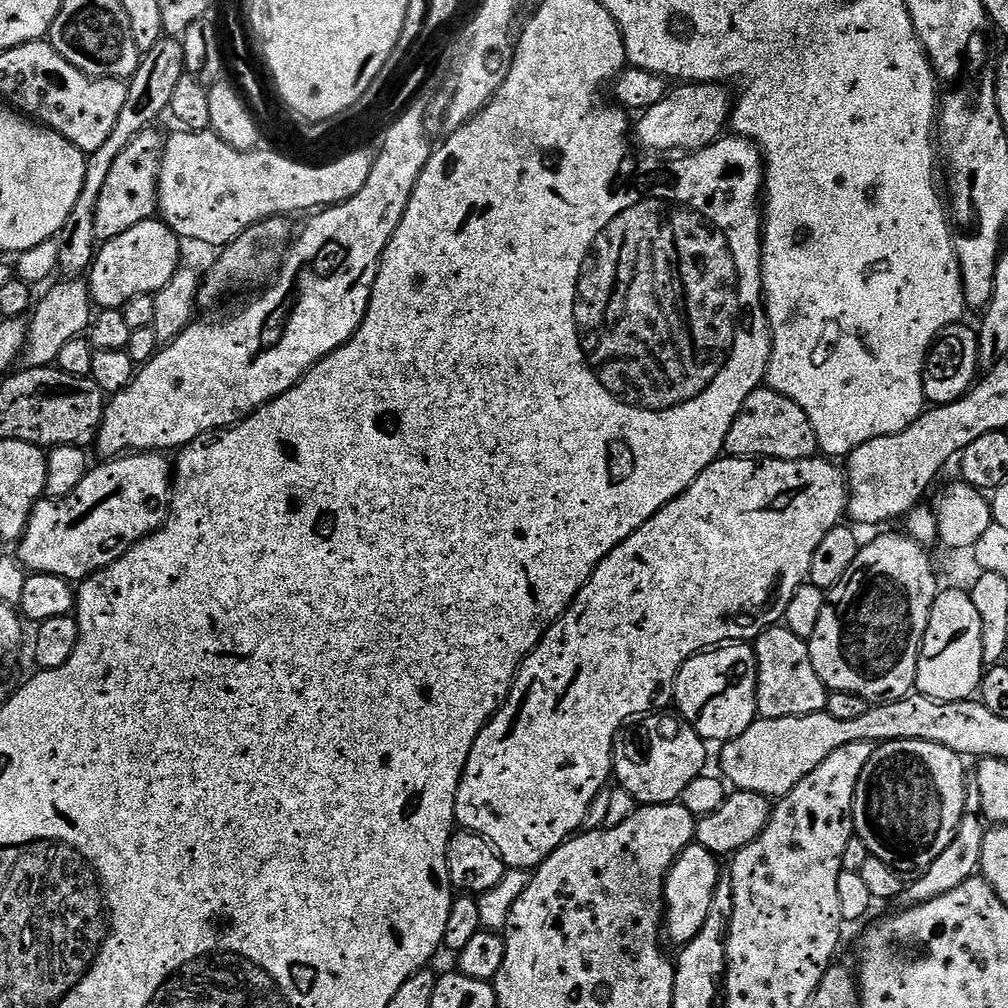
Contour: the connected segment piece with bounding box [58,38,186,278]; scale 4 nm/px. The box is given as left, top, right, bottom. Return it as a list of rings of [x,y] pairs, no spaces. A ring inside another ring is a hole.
[[[161,38],[149,52],[143,53],[138,70],[127,81],[128,93],[126,106],[122,106],[122,114],[118,114],[118,122],[114,122],[114,130],[110,130],[110,138],[98,146],[88,157],[86,178],[82,182],[82,194],[78,194],[78,202],[74,202],[74,210],[70,210],[70,218],[62,226],[58,237],[60,249],[59,271],[65,277],[76,278],[91,269],[92,261],[96,258],[98,244],[94,230],[94,210],[98,206],[98,194],[102,194],[102,186],[110,175],[110,166],[118,162],[118,154],[138,138],[138,134],[149,131],[152,124],[160,115],[165,115],[170,106],[170,97],[178,87],[178,78],[185,73],[183,46],[176,38]],[[81,272],[81,273],[80,273]]]

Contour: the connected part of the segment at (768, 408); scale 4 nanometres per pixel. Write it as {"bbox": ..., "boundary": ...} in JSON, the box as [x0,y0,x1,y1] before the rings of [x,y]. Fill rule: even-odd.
{"bbox":[724,386,820,460],"boundary":[[[761,386],[755,388],[742,402],[740,417],[730,426],[730,434],[726,434],[724,452],[732,458],[767,458],[770,460],[811,460],[817,455],[820,443],[814,434],[814,426],[810,426],[810,418],[806,418],[806,410],[798,406],[786,394],[778,394],[772,388]]]}

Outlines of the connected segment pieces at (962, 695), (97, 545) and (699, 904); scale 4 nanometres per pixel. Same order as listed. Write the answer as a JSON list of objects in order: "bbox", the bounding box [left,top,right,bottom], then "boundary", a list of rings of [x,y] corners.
[{"bbox":[915,587,986,702],"boundary":[[[945,587],[937,591],[936,601],[930,610],[926,626],[924,644],[920,648],[915,691],[921,696],[942,702],[971,700],[980,691],[980,682],[984,678],[985,671],[986,665],[982,654],[982,618],[978,615],[978,609],[974,606],[971,595],[962,588]]]},{"bbox":[18,451,170,582],"boundary":[[[157,451],[154,452],[137,452],[135,454],[125,454],[115,458],[105,459],[104,464],[89,467],[86,478],[82,478],[82,482],[78,486],[74,486],[74,490],[70,490],[70,494],[66,494],[61,500],[54,500],[51,498],[42,498],[32,507],[32,513],[28,516],[28,525],[24,531],[24,535],[18,541],[18,559],[21,564],[29,573],[41,572],[42,574],[54,574],[60,576],[63,580],[69,582],[83,582],[89,576],[94,575],[96,572],[102,571],[106,566],[110,566],[118,558],[122,558],[122,554],[126,554],[133,546],[140,540],[145,540],[152,532],[158,529],[167,520],[170,511],[170,464],[168,468],[167,455],[161,454]]]},{"bbox":[664,844,722,946],"boundary":[[[691,844],[674,862],[664,883],[664,907],[666,909],[666,936],[683,946],[702,930],[706,914],[710,914],[710,902],[714,902],[714,890],[722,875],[721,861],[701,844]]]}]

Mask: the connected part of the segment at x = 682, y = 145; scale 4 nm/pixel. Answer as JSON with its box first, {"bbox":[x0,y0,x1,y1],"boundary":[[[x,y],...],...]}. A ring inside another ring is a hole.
{"bbox":[634,82,734,154],"boundary":[[[684,82],[673,87],[658,106],[650,106],[635,121],[634,136],[656,154],[687,154],[700,148],[709,148],[721,139],[729,127],[734,107],[733,93],[728,93],[723,83],[697,84]]]}

